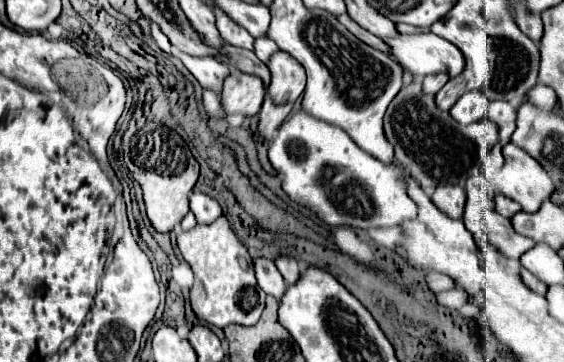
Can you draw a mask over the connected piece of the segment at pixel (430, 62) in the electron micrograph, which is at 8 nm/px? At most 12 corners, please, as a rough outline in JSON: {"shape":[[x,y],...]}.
{"shape":[[434,32],[382,38],[412,76],[464,68],[462,52]]}

